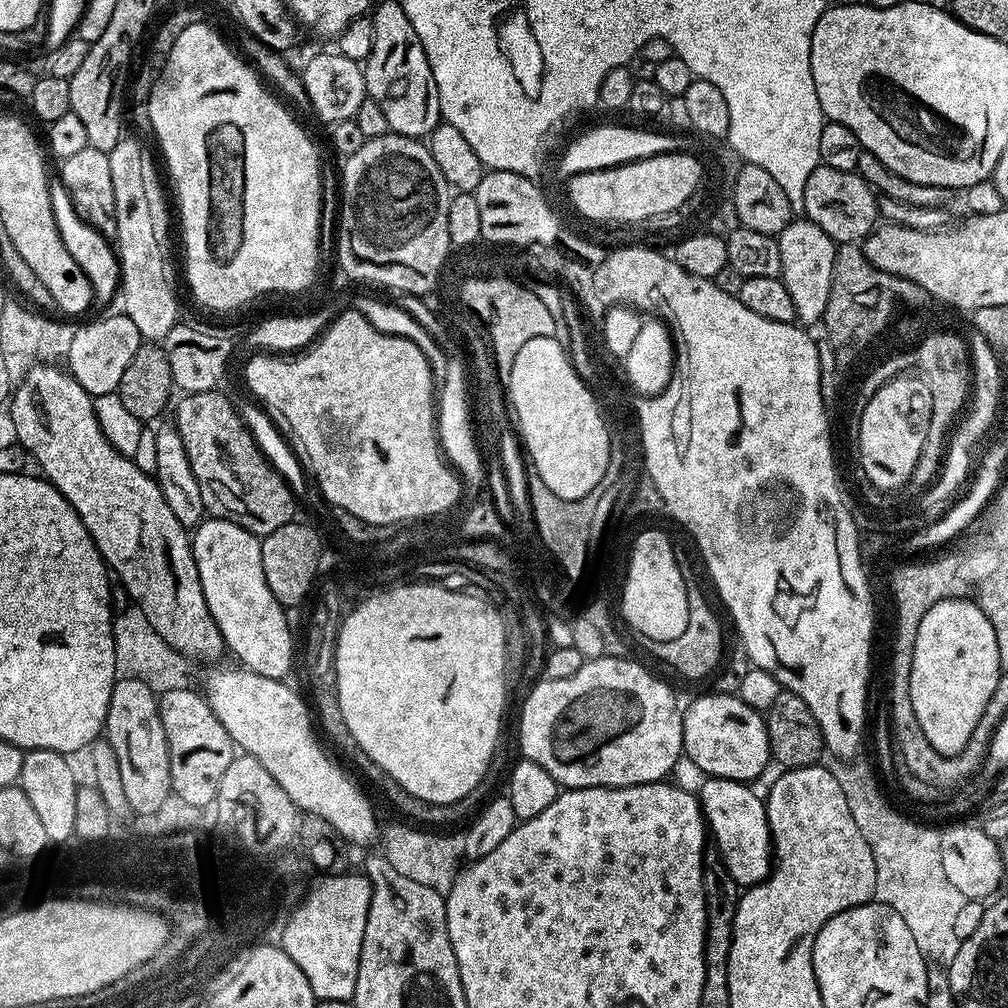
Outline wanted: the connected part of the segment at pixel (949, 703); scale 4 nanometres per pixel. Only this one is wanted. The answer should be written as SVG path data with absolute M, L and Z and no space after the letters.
M943 600L926 610L914 638L910 697L914 715L934 751L954 756L963 750L998 686L1000 674L994 626L974 601Z

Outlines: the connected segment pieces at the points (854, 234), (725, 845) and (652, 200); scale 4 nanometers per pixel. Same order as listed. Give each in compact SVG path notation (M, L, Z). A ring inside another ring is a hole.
M818 166L806 182L803 215L826 230L826 234L837 245L859 245L877 227L877 195L876 189L870 187L857 171L847 172Z
M708 778L698 788L700 808L704 812L707 831L716 839L715 851L726 866L730 878L741 889L761 884L774 867L772 835L768 825L768 809L762 797L742 780Z
M679 150L615 165L613 168L578 173L567 181L566 194L576 200L583 219L588 222L613 220L634 224L651 221L651 216L664 216L667 212L678 211L695 194L700 184L699 162L683 154Z

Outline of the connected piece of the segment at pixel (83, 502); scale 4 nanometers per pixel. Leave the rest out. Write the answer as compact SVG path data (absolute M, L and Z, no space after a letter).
M41 362L32 365L11 393L10 411L14 418L16 443L31 459L32 456L36 459L43 479L53 484L68 499L78 518L82 518L82 526L86 526L100 556L114 573L115 579L117 576L121 586L128 591L128 596L132 599L129 601L140 608L165 642L192 662L223 661L220 659L226 656L224 639L206 606L206 594L202 594L202 582L198 578L198 566L194 562L189 529L174 518L157 481L140 470L133 457L124 456L108 441L96 417L93 397L82 390L71 372L63 367L55 368L52 364L55 363Z

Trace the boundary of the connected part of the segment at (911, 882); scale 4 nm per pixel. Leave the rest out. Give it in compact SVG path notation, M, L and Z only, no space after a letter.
M886 801L882 808L876 812L860 812L854 822L870 846L874 854L875 864L875 890L873 901L877 904L888 905L896 914L901 915L903 922L909 927L914 935L918 948L922 950L925 959L935 962L944 960L950 962L958 954L960 939L954 931L955 917L965 906L966 898L960 890L950 884L946 876L946 870L942 865L941 831L933 825L919 823L910 819L907 815L902 816L896 812L894 806Z

